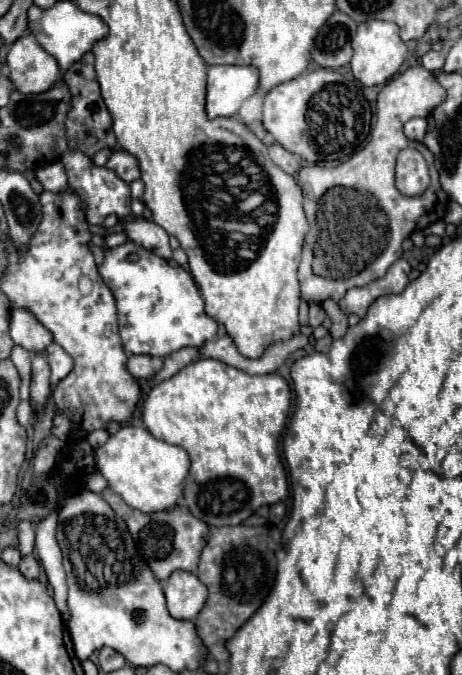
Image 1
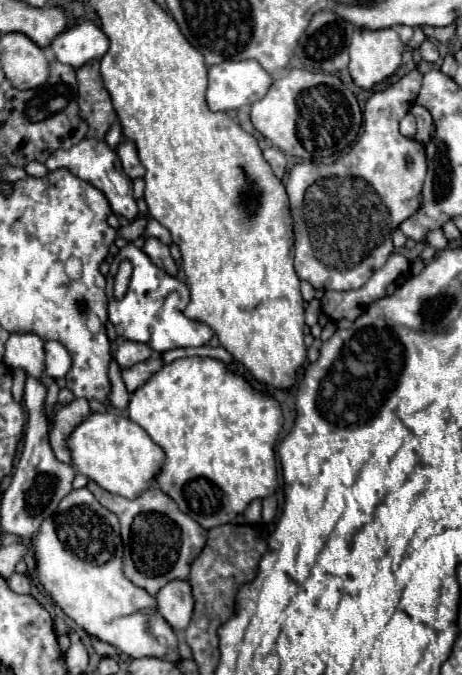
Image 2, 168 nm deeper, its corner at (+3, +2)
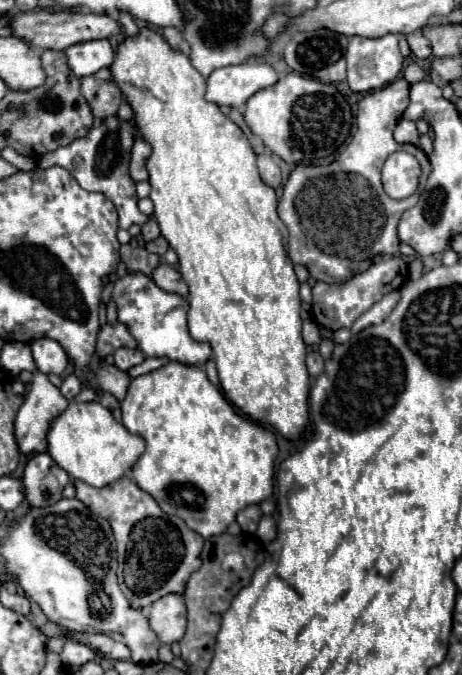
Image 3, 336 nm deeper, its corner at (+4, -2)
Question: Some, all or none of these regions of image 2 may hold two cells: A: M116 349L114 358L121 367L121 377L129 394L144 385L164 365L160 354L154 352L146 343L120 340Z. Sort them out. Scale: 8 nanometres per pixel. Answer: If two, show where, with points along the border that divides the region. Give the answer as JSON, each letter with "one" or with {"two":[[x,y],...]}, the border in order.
{"A":{"two":[[153,351],[148,358],[131,366],[121,368]]}}

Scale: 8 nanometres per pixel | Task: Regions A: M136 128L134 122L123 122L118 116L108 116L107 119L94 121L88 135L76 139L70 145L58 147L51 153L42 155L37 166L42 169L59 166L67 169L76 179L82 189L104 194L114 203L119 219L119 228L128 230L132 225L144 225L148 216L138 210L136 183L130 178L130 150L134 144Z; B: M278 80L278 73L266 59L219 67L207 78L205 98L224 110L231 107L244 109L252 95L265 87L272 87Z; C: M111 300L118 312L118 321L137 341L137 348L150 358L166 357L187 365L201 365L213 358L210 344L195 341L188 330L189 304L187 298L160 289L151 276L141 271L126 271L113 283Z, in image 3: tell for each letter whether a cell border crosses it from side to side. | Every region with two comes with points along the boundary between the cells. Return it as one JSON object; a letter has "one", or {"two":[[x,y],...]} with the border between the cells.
{"A":"one","B":"one","C":"one"}

